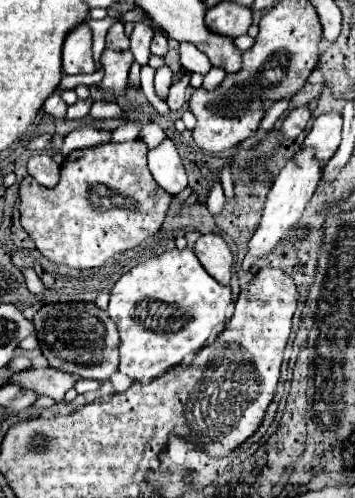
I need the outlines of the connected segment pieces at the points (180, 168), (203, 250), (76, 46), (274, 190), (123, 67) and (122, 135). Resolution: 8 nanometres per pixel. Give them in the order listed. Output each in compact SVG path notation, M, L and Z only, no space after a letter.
M166 138L148 152L148 168L154 180L170 194L178 194L188 186L188 176L172 138Z
M204 234L194 244L194 254L198 256L204 270L220 284L228 286L232 276L232 252L226 240L218 234Z
M88 20L72 28L64 40L62 68L66 74L92 74L96 70L92 58L92 30Z
M302 150L294 158L288 160L288 164L276 176L276 180L268 192L264 214L262 214L262 220L260 220L254 236L248 242L248 252L242 260L242 270L250 270L260 258L272 254L276 250L276 246L280 244L280 240L300 222L304 208L310 202L310 198L320 182L320 176L322 176L322 164L318 160L314 160L314 150Z
M106 48L100 58L101 64L104 64L104 78L98 84L100 89L114 97L120 96L120 90L126 90L132 60L134 56L130 50L114 52Z
M126 120L120 128L114 130L114 142L128 142L140 138L142 124L138 120Z

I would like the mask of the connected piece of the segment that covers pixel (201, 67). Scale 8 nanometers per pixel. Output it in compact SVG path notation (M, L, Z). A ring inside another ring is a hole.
M182 42L180 44L180 62L184 68L188 68L190 72L198 72L198 74L208 74L208 70L212 68L210 60L206 58L204 52L198 52L198 48L190 42Z

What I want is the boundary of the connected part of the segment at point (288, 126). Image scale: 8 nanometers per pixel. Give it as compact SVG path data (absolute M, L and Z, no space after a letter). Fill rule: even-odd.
M302 106L302 108L288 112L288 116L282 120L282 128L280 128L282 138L296 138L300 132L304 132L310 116L312 114L310 114L308 106Z

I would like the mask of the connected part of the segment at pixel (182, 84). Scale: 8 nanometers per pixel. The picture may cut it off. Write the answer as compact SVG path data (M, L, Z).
M180 80L180 82L170 86L170 94L168 94L166 102L168 102L172 112L184 108L184 104L186 104L186 88L188 88L188 80Z

